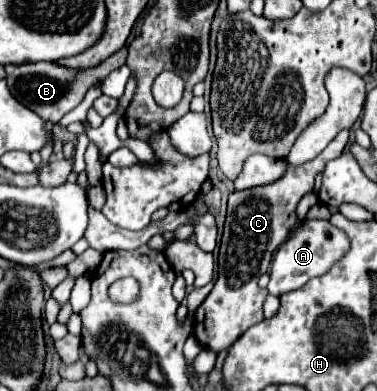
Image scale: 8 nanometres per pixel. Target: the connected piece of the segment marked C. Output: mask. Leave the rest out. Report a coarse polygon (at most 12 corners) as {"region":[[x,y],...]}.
{"region":[[348,131],[280,179],[232,191],[218,279],[194,315],[206,349],[264,321],[258,279]]}

